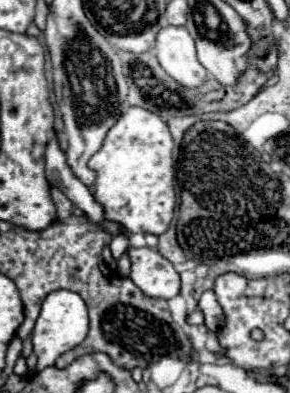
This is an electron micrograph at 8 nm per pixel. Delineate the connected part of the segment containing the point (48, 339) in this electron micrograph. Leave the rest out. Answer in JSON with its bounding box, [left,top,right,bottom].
[32,289,88,371]

